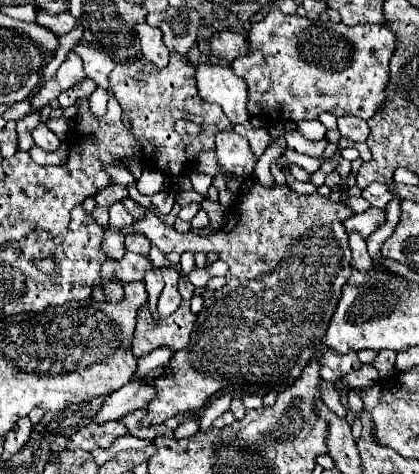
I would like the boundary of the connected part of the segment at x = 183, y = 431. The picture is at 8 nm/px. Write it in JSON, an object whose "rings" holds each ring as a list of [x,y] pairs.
{"rings":[[[187,418],[185,422],[181,422],[177,428],[175,428],[175,438],[191,438],[193,434],[197,434],[199,430],[199,420],[197,418]]]}

